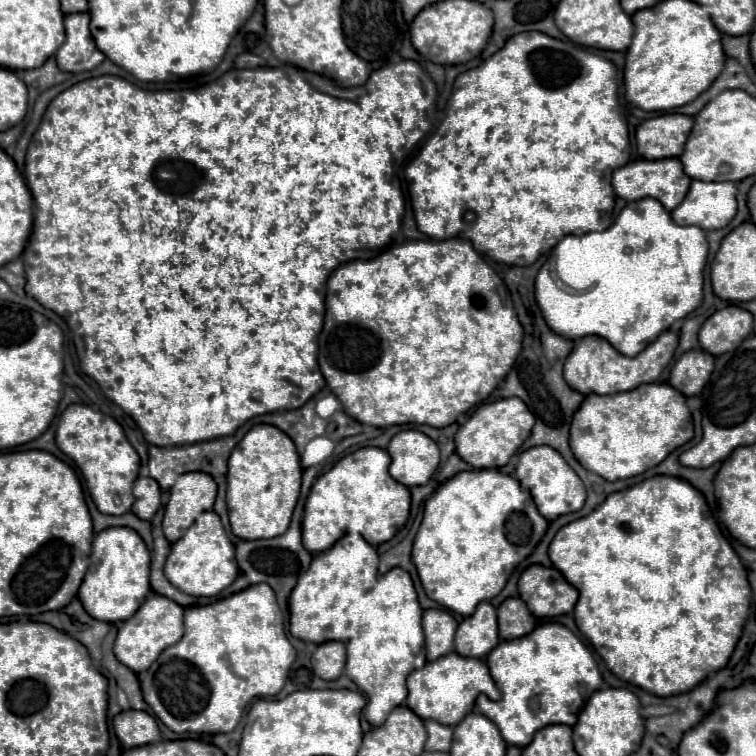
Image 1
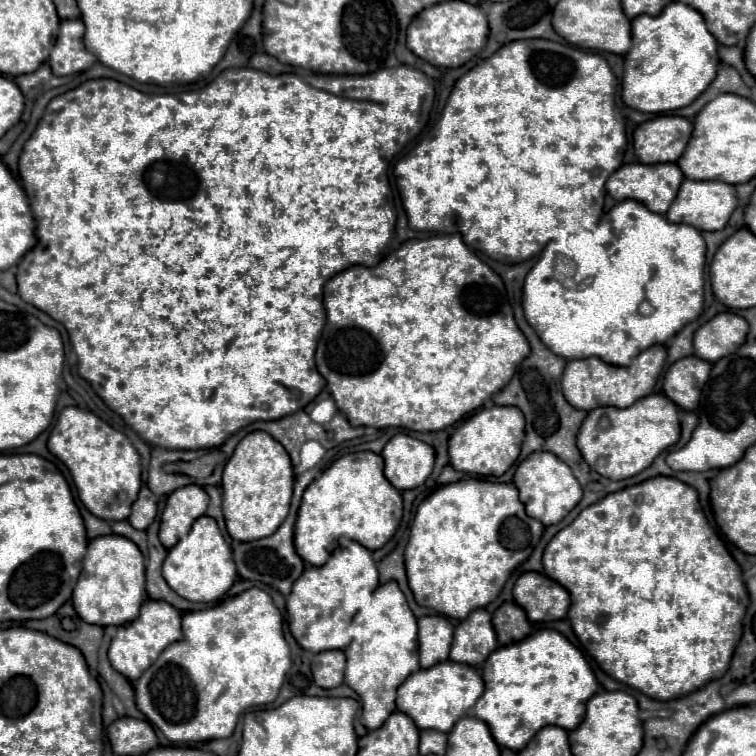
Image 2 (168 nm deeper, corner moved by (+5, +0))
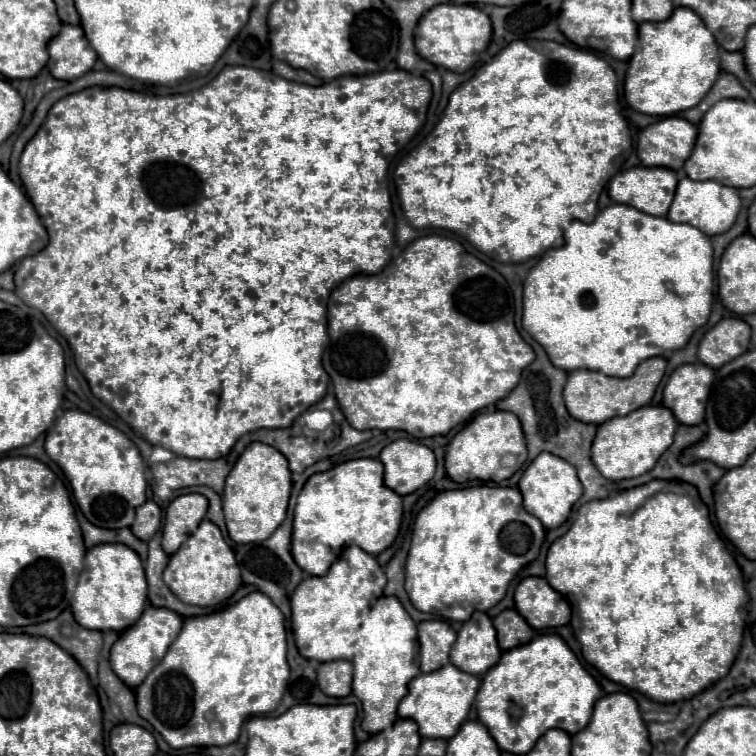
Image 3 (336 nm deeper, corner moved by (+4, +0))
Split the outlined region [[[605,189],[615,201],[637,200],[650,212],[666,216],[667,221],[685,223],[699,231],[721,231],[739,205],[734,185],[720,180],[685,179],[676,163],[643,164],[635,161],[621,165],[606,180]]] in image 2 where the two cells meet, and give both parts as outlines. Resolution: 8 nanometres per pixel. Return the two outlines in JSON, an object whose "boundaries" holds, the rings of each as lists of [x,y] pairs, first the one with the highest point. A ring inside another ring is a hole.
{"boundaries":[[[[635,161],[632,164],[621,165],[616,172],[606,180],[605,189],[615,201],[637,200],[645,204],[650,212],[666,214],[671,203],[677,197],[685,176],[676,163],[643,164]]],[[[684,179],[677,197],[667,210],[667,221],[685,223],[699,231],[721,231],[730,220],[730,216],[739,205],[734,185],[720,180],[695,181]]]]}

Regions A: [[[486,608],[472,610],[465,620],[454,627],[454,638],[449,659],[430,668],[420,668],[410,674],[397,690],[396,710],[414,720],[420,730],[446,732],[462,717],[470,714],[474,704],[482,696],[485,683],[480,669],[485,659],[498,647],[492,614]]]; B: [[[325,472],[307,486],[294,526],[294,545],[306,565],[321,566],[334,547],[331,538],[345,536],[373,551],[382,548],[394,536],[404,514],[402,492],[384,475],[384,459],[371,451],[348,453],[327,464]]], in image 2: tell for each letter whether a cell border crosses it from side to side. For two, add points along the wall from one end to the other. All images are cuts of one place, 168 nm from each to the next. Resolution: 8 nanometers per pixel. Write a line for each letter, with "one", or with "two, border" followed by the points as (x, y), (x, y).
A: two, border (447, 659), (468, 663), (479, 669)
B: one

